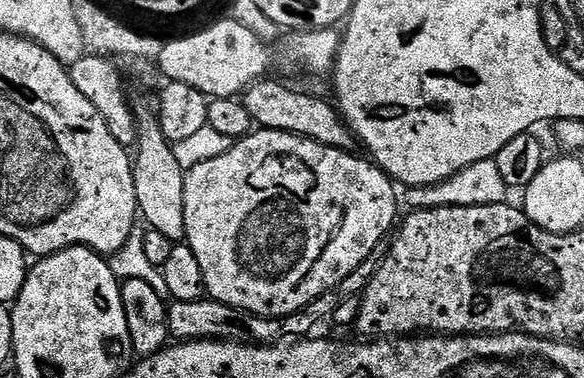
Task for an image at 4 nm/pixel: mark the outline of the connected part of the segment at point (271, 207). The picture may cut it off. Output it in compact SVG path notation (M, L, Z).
M257 129L246 135L244 139L236 140L229 151L223 153L223 157L211 157L211 161L203 161L203 165L195 165L186 170L183 185L183 209L185 210L183 235L189 248L195 253L195 257L199 257L199 266L203 269L208 298L218 299L223 305L231 305L240 311L262 315L268 319L282 319L291 313L302 311L307 305L311 305L311 301L318 299L324 291L331 291L338 287L343 277L347 277L352 271L359 269L359 265L363 265L363 261L372 253L375 245L382 243L394 230L399 219L397 203L399 207L399 191L394 180L368 158L356 159L349 151L340 151L338 147L316 143L305 139L302 135Z

